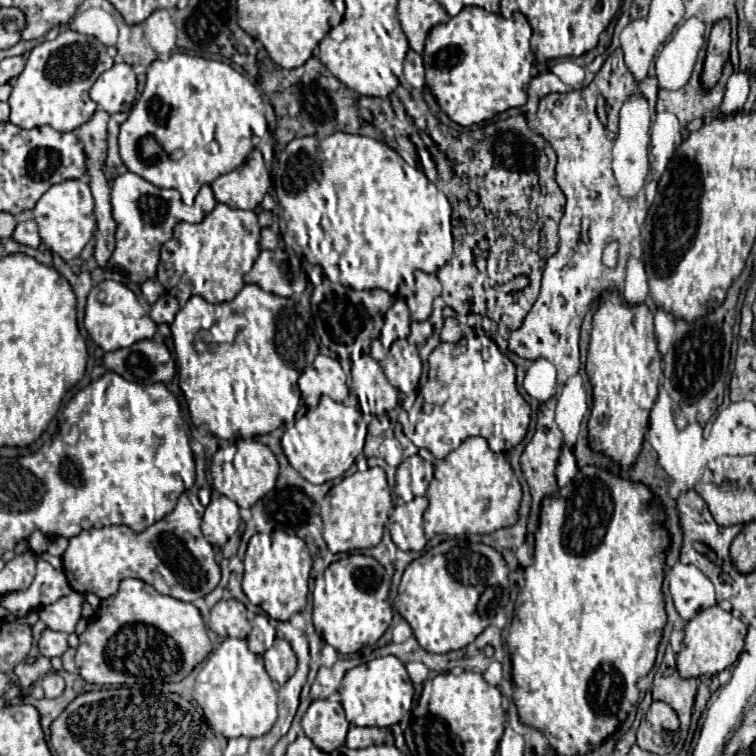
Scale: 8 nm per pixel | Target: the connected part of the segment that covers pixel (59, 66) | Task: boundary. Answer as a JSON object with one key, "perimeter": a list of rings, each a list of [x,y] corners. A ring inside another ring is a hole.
{"perimeter":[[[74,30],[58,34],[54,40],[46,40],[32,48],[26,68],[16,78],[10,104],[10,122],[20,128],[52,126],[58,132],[72,132],[92,118],[96,104],[90,100],[88,92],[96,78],[112,68],[116,56],[114,46],[104,46],[94,36],[84,36]]]}

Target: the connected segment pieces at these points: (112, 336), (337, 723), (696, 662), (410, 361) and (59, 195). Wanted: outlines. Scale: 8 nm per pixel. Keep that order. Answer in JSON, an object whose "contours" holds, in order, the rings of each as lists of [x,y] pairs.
{"contours":[[[[104,280],[90,290],[86,316],[84,316],[84,328],[104,352],[110,352],[116,348],[128,348],[136,340],[146,340],[156,334],[156,322],[142,308],[136,294],[128,286],[116,280]]],[[[314,700],[302,716],[302,728],[306,736],[328,754],[344,744],[348,726],[350,724],[344,716],[342,704],[332,700]]],[[[720,606],[700,610],[684,628],[682,650],[676,656],[678,674],[682,678],[698,678],[706,674],[712,676],[732,666],[744,648],[746,632],[748,632],[748,626],[740,618],[734,618],[730,612],[722,610]]],[[[396,340],[390,346],[388,358],[380,364],[390,384],[400,392],[408,394],[418,388],[422,362],[420,362],[418,348],[414,344],[408,344],[406,340]]],[[[64,180],[60,184],[52,184],[48,192],[36,202],[32,216],[38,224],[40,238],[50,248],[50,252],[56,252],[64,260],[72,260],[80,256],[82,248],[88,244],[96,228],[94,198],[90,186],[84,180]]]]}

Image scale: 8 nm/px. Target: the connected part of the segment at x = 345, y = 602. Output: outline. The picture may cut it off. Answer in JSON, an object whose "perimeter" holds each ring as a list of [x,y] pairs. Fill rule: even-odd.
{"perimeter":[[[348,554],[326,568],[324,574],[315,580],[313,597],[312,621],[314,628],[330,646],[334,646],[340,654],[354,654],[364,646],[372,646],[390,626],[392,622],[392,608],[388,600],[390,590],[390,574],[384,566],[364,554]]]}

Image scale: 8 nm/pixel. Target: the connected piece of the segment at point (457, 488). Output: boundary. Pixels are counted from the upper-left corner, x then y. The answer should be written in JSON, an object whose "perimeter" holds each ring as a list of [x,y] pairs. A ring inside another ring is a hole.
{"perimeter":[[[474,436],[466,438],[436,466],[426,498],[426,538],[432,538],[434,534],[490,534],[494,530],[516,524],[522,488],[510,468],[510,462],[502,454],[492,452],[484,438]]]}

